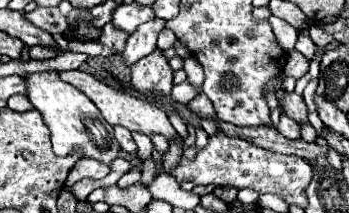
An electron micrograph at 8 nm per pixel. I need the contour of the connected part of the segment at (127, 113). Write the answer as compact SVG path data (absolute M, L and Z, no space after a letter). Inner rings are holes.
M81 70L61 72L61 78L63 78L65 82L69 82L69 84L73 84L75 88L79 88L83 94L87 94L87 96L93 100L93 104L99 108L101 116L103 116L111 126L119 124L119 126L125 126L125 128L131 130L131 132L143 132L143 134L147 134L147 136L163 134L167 140L177 138L177 132L175 132L175 128L171 126L167 114L165 114L161 108L157 108L155 104L151 104L151 102L147 102L147 100L139 100L139 98L135 98L135 96L123 92L123 90L111 88L111 86L107 86L107 84L103 84L103 82L99 82L99 80L95 80L91 74L85 74L85 72L81 72Z

